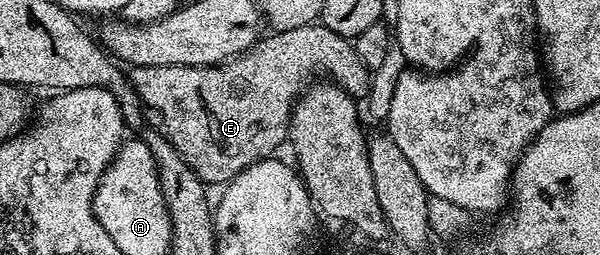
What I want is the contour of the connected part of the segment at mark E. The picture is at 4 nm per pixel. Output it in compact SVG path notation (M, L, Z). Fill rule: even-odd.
M314 24L274 31L270 35L258 39L248 52L217 66L143 65L128 71L128 80L142 105L157 110L163 116L165 136L207 186L227 184L252 163L274 155L275 150L288 139L293 107L318 76L336 82L358 100L364 99L369 90L371 72L363 60L359 60L356 45L350 39L331 32L331 28Z

